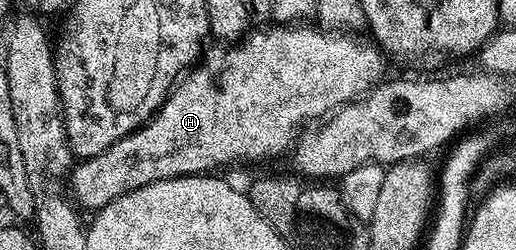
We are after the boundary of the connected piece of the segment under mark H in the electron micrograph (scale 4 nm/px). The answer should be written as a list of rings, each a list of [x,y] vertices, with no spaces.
[[[260,26],[257,32],[256,29],[249,31],[242,42],[209,47],[199,57],[198,66],[173,87],[148,123],[102,150],[102,154],[81,159],[70,173],[70,192],[75,203],[81,209],[99,210],[122,198],[122,194],[130,194],[130,190],[159,180],[212,174],[220,170],[216,168],[236,164],[239,160],[264,160],[267,156],[291,153],[305,126],[323,121],[337,108],[371,92],[385,75],[385,53],[375,43],[359,40],[359,35],[337,34],[319,27],[304,28],[308,26],[264,27],[268,26]]]

